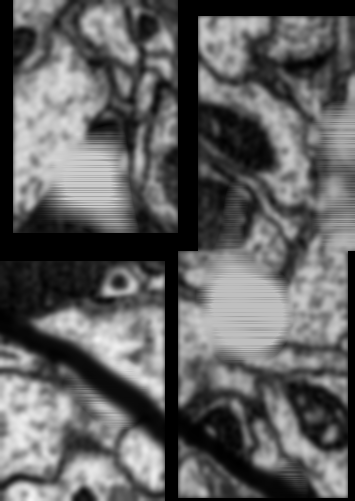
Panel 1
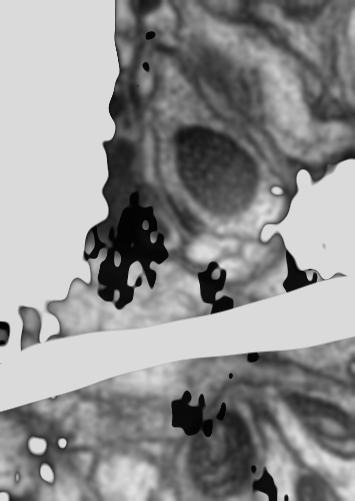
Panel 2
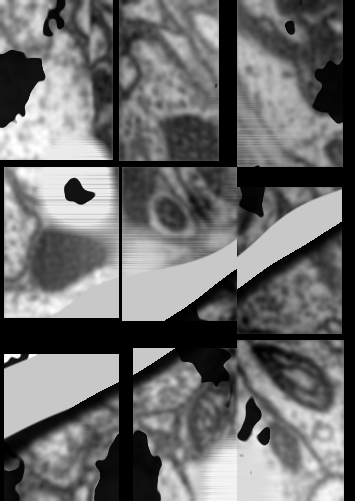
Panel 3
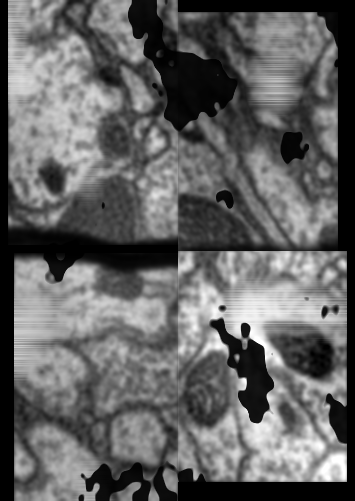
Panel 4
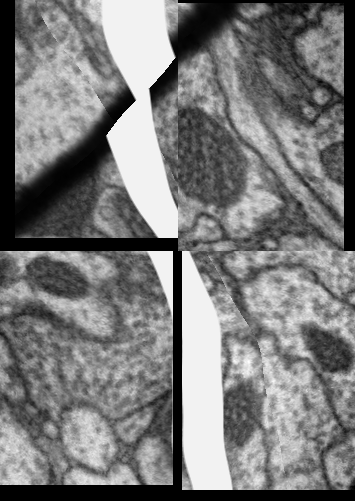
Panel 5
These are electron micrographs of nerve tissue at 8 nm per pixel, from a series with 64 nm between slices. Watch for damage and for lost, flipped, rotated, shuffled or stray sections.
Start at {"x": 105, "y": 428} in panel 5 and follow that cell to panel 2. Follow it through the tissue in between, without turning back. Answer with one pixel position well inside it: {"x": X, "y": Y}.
{"x": 128, "y": 481}

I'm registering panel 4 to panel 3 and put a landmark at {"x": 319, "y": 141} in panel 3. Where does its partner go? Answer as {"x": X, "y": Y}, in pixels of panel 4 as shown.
{"x": 316, "y": 224}

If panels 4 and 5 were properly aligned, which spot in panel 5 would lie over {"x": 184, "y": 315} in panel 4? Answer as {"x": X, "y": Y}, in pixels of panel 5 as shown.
{"x": 165, "y": 341}

